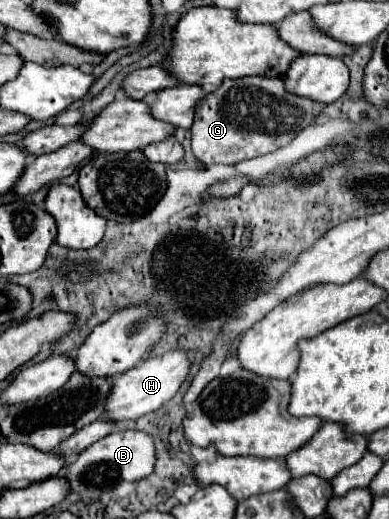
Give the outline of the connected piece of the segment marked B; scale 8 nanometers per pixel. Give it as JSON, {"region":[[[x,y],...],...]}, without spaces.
{"region":[[[134,429],[114,431],[110,437],[96,441],[90,449],[82,451],[70,465],[66,465],[66,475],[70,477],[72,495],[80,497],[84,503],[98,499],[102,493],[116,487],[118,481],[140,481],[154,471],[156,463],[156,447],[154,439],[148,433]]]}

